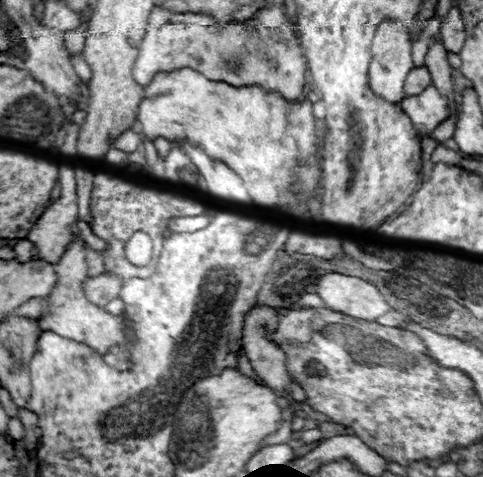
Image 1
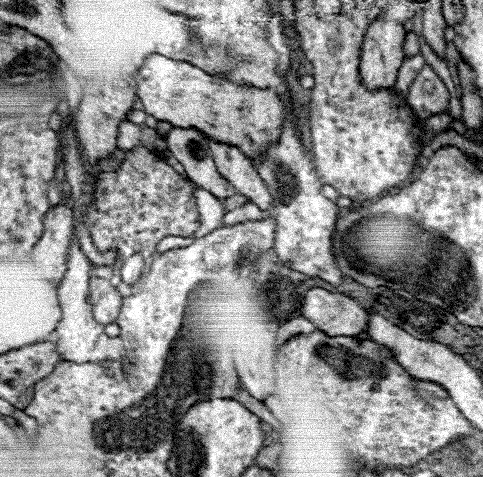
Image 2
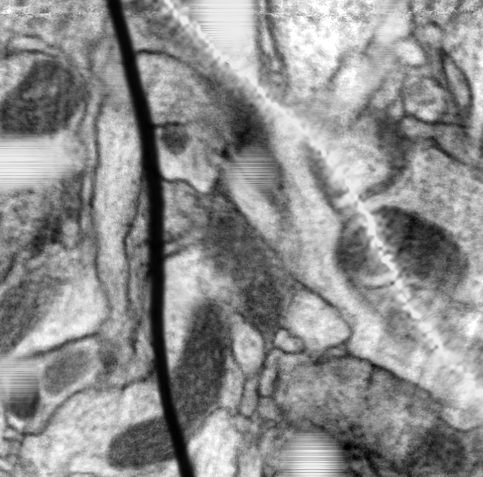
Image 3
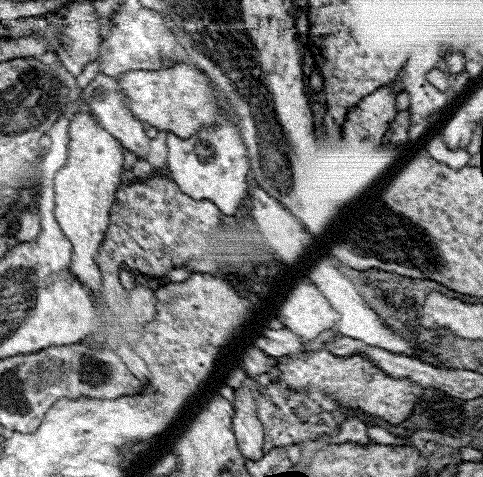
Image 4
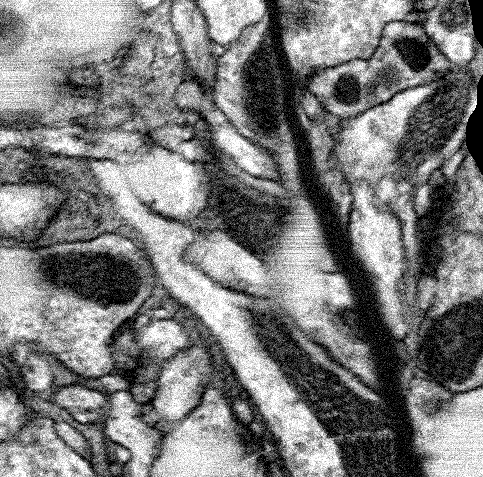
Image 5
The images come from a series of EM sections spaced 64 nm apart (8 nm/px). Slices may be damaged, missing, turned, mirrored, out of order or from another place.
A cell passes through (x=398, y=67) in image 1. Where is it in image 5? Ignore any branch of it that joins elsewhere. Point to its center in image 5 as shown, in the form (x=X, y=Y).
(x=185, y=375)

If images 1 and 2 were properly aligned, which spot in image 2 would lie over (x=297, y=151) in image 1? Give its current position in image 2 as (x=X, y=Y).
(x=289, y=118)

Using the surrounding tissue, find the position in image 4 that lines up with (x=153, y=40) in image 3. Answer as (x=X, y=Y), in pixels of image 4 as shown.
(x=189, y=50)

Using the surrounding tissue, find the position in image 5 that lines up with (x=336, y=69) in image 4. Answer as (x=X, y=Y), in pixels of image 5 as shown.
(x=222, y=432)

